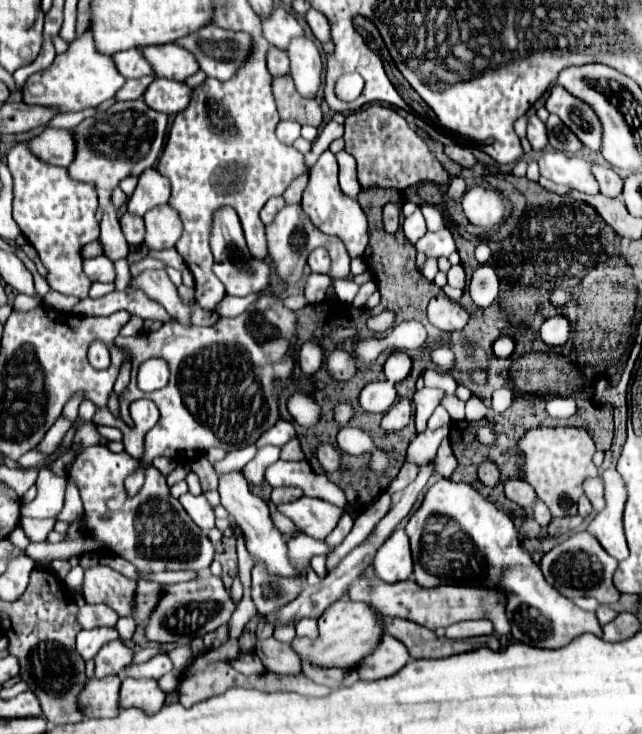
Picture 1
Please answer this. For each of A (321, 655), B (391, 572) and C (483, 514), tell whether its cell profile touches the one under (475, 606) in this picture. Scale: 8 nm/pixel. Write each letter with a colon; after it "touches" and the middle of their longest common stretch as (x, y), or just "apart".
A: touches (364, 602)
B: touches (387, 582)
C: touches (475, 587)

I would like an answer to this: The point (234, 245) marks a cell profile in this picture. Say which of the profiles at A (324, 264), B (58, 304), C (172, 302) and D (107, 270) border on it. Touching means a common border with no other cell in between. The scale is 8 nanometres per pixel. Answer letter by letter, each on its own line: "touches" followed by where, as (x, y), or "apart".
A: apart
B: apart
C: apart
D: apart

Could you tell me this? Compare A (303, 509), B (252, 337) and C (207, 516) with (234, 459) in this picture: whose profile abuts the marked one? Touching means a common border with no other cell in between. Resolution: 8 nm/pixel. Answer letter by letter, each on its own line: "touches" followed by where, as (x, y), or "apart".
A: apart
B: touches (241, 448)
C: apart

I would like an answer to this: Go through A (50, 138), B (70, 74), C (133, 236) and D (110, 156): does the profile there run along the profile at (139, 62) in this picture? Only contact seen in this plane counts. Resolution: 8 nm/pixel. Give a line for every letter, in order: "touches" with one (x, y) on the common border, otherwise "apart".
A: apart
B: touches (118, 68)
C: apart
D: apart

